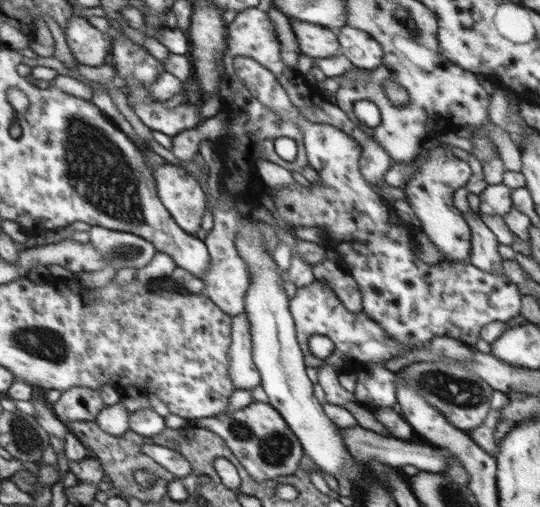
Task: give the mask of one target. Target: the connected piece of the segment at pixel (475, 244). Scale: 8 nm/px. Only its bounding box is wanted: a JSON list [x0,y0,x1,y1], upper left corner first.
[463,210,504,275]

